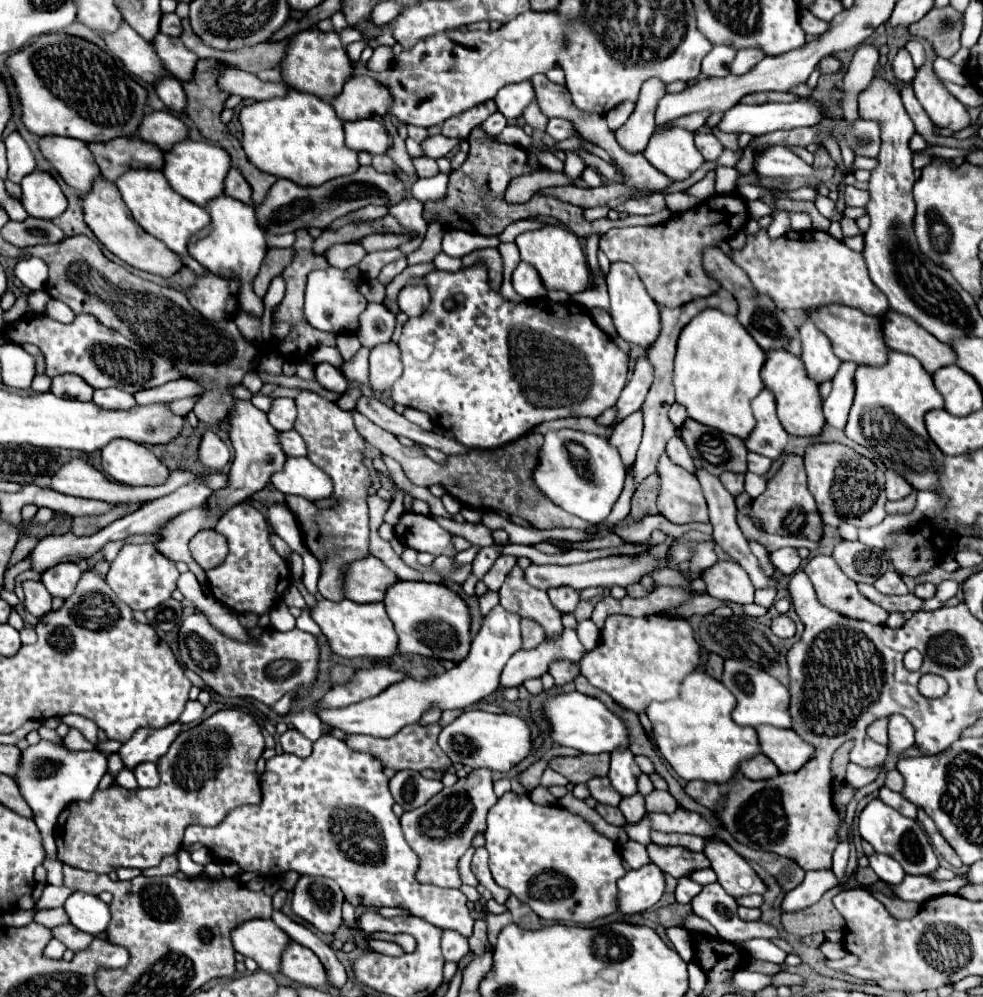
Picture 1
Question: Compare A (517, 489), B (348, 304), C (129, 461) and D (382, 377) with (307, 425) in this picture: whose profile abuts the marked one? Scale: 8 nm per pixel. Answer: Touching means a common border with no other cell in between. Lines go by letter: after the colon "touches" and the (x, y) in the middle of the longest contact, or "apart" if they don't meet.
A: touches (356, 428)
B: apart
C: apart
D: apart

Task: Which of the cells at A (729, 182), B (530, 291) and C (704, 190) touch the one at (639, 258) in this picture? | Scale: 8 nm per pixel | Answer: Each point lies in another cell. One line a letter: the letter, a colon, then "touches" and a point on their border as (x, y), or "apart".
A: touches (726, 194)
B: apart
C: touches (709, 197)

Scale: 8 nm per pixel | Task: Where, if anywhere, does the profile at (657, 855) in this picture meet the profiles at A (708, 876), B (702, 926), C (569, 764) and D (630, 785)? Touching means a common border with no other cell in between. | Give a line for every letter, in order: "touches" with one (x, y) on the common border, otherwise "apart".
A: touches (697, 869)
B: apart
C: apart
D: apart

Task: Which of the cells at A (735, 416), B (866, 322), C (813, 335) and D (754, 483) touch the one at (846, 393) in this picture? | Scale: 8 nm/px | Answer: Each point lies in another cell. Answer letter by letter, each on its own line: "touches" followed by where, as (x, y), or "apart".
A: apart
B: touches (850, 361)
C: touches (837, 370)
D: apart

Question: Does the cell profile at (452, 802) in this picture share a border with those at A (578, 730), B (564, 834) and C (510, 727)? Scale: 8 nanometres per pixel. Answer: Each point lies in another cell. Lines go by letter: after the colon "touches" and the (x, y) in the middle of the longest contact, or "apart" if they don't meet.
A: apart
B: touches (486, 816)
C: touches (482, 768)

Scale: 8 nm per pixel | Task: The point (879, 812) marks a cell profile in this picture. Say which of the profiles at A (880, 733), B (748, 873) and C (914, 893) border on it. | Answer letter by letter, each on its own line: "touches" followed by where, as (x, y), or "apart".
A: apart
B: apart
C: touches (916, 874)

